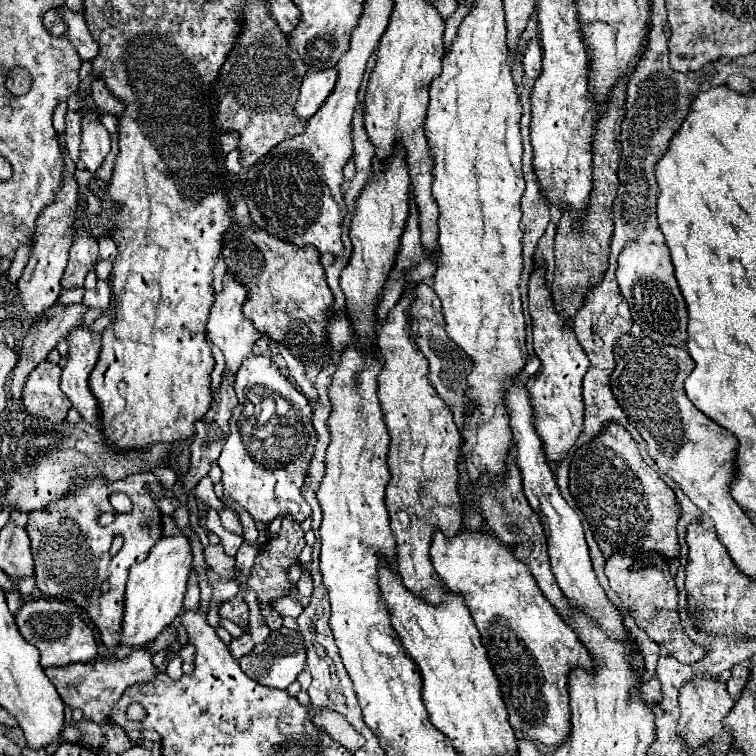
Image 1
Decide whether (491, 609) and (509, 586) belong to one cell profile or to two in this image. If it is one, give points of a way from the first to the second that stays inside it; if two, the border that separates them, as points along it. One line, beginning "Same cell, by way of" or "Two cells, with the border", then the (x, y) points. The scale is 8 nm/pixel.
Same cell, by way of (499, 594)

